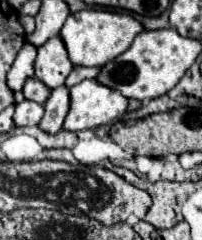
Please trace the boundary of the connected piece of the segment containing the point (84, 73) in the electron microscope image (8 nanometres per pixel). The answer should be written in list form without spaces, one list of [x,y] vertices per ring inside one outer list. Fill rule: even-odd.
[[[75,67],[75,69],[69,73],[69,77],[67,77],[67,81],[65,81],[65,87],[73,87],[75,83],[81,83],[83,79],[95,79],[97,73],[99,73],[97,67]]]

